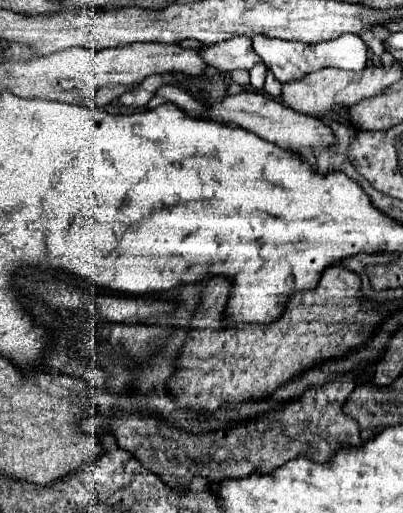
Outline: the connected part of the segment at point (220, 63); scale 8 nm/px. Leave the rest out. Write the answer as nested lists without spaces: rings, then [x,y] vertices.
[[[235,37],[229,41],[223,41],[219,45],[211,45],[203,49],[203,59],[207,59],[209,65],[217,67],[219,71],[233,71],[233,69],[251,69],[257,63],[263,63],[261,57],[253,51],[251,39],[247,37]]]

